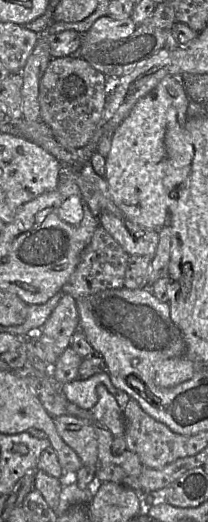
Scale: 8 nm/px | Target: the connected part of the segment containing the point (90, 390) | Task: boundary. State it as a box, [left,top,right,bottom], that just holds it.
[61,371,131,410]

